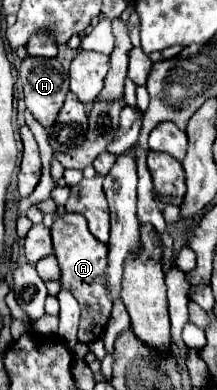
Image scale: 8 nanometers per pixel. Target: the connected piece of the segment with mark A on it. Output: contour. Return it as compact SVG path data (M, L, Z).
M64 214L52 224L52 242L54 242L54 254L58 258L62 278L60 282L74 294L82 308L80 316L80 328L78 328L78 342L90 344L92 340L102 338L106 322L110 318L112 300L104 288L104 264L106 264L106 244L98 242L88 226L86 218L80 214Z

